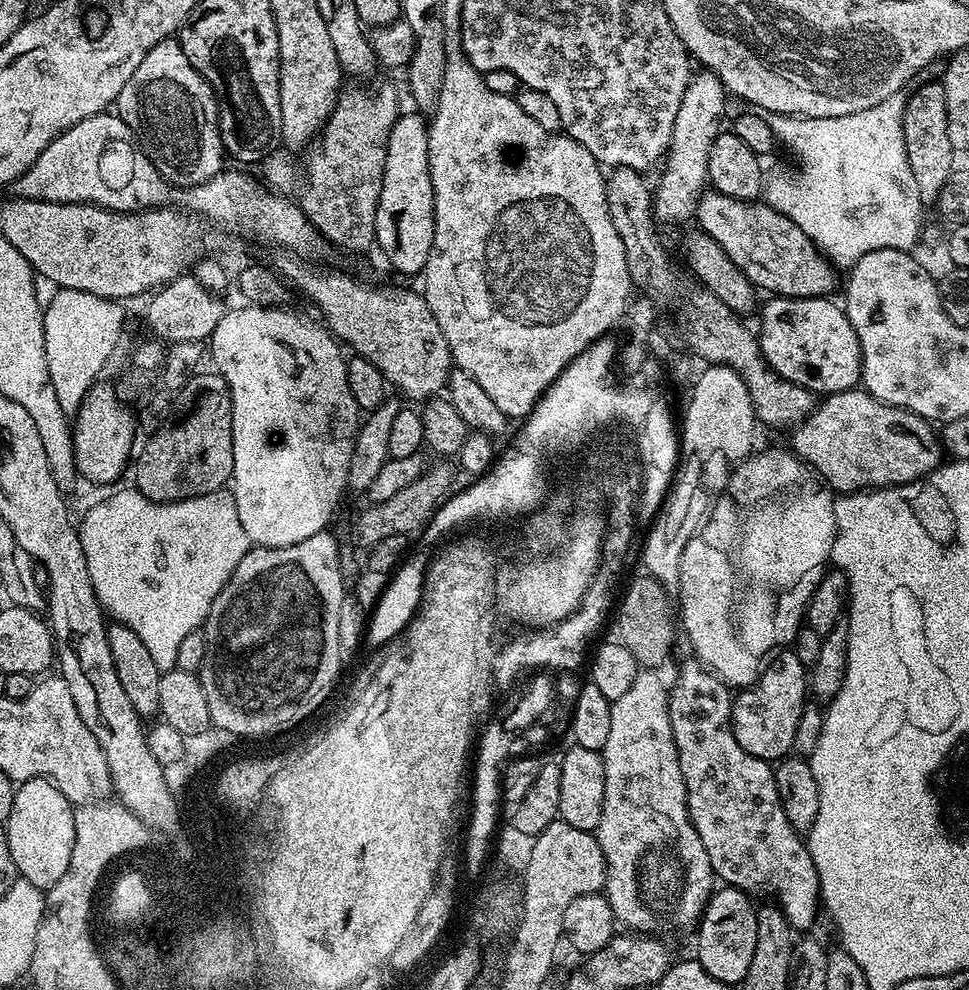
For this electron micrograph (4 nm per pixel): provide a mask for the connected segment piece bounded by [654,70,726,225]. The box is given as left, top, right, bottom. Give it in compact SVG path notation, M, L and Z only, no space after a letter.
M700 70L688 81L682 94L682 106L678 106L678 118L674 118L668 150L662 160L664 173L654 184L654 216L661 225L680 224L695 217L696 203L708 184L710 146L722 131L720 119L724 116L724 96L724 84L712 72Z

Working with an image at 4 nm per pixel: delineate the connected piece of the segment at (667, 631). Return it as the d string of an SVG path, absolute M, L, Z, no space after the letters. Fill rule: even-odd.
M641 574L628 589L623 589L618 603L610 616L612 624L611 643L626 646L630 654L634 654L637 665L644 670L656 670L660 663L672 652L672 639L678 636L678 628L674 623L674 608L668 605L669 593L663 584L652 575Z

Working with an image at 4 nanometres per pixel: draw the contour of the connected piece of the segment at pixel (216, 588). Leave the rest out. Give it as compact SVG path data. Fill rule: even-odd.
M129 488L94 505L80 521L78 531L86 566L90 570L90 582L101 608L115 623L124 624L138 634L161 670L176 667L182 638L203 625L214 598L218 598L222 586L226 586L230 574L234 574L238 562L242 562L250 547L246 530L242 528L242 522L238 522L238 506L228 490L158 504L154 508L152 500L135 488ZM152 511L156 511L161 528L160 544L164 549L160 556L152 556Z

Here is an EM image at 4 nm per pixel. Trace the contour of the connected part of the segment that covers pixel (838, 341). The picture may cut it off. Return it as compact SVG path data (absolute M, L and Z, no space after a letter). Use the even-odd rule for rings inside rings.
M773 295L772 300L760 312L760 332L758 328L758 351L764 355L764 361L773 368L782 378L786 378L790 382L794 382L798 386L810 389L813 394L831 394L834 392L844 392L847 388L857 387L861 383L860 379L860 343L858 342L858 334L854 330L854 326L850 326L850 318L844 312L843 307L839 303L835 304L835 299L827 296L807 296L806 298L798 298L797 296L778 296Z

